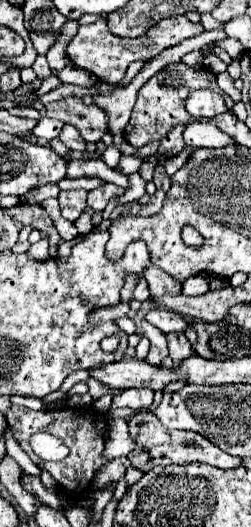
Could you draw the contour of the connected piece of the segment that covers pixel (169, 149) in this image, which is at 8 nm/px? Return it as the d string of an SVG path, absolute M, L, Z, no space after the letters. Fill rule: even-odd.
M178 124L174 130L170 130L170 134L166 134L166 138L160 142L158 154L162 154L164 158L178 156L186 148L186 144L182 140L182 132L184 132L184 126L182 124Z

